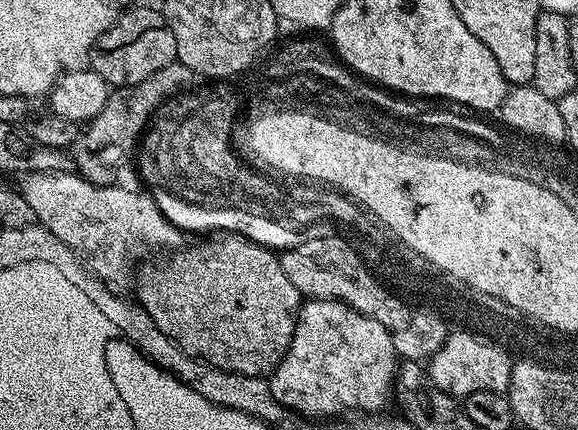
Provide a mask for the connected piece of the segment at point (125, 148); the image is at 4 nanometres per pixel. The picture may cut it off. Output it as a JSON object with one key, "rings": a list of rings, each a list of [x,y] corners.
{"rings":[[[177,61],[162,65],[162,69],[158,69],[158,73],[150,73],[146,81],[138,81],[129,87],[115,88],[109,94],[106,105],[102,105],[102,113],[98,113],[98,117],[87,123],[70,148],[75,170],[92,183],[111,184],[112,170],[128,154],[131,156],[137,150],[153,114],[160,108],[161,103],[173,98],[181,89],[195,84],[197,79],[198,76],[189,67]]]}

